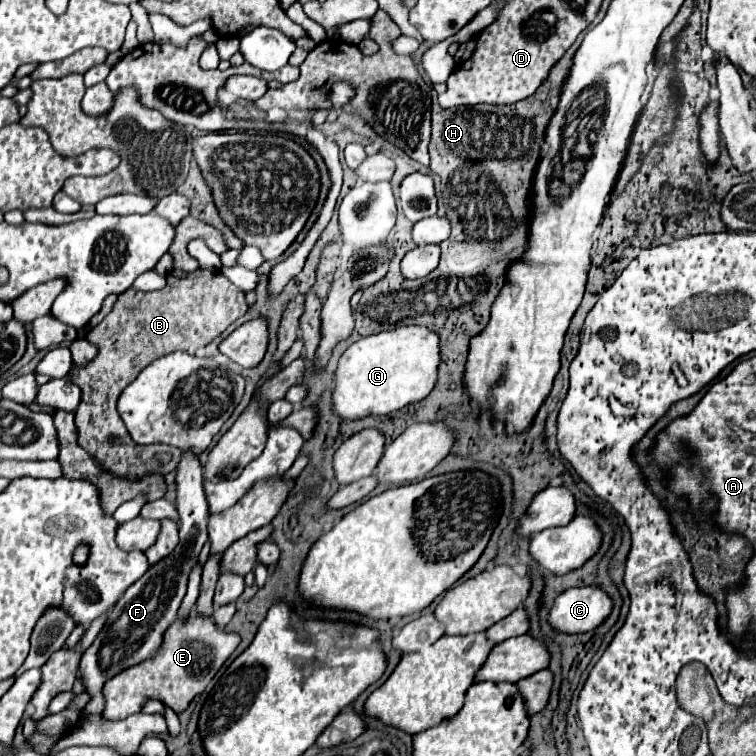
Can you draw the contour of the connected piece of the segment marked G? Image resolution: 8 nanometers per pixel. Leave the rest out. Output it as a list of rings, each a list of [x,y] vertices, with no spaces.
[[[400,326],[390,332],[378,332],[354,342],[340,358],[336,386],[332,392],[338,416],[358,420],[364,416],[382,416],[426,398],[438,378],[440,336],[426,326]]]

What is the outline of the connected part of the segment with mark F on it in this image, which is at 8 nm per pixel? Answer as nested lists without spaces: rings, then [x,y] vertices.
[[[182,454],[182,462],[178,464],[176,484],[178,484],[176,508],[180,514],[180,544],[170,556],[154,564],[138,582],[134,582],[134,586],[130,586],[126,594],[122,594],[122,598],[116,602],[114,610],[110,612],[104,630],[98,634],[94,644],[82,656],[78,678],[86,684],[86,692],[92,694],[92,700],[84,708],[84,714],[102,714],[105,705],[102,689],[106,680],[134,664],[152,658],[162,644],[164,630],[178,616],[178,608],[186,594],[190,568],[196,564],[198,554],[204,542],[208,540],[208,532],[206,532],[208,502],[204,496],[202,468],[198,458],[194,458],[192,454]]]

